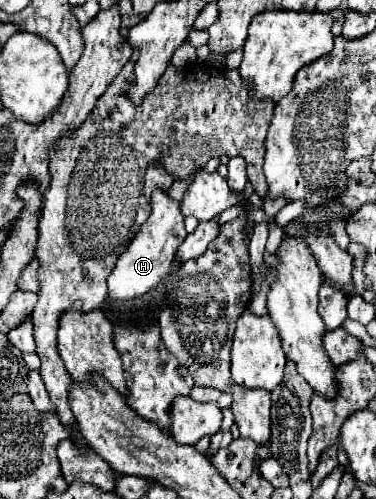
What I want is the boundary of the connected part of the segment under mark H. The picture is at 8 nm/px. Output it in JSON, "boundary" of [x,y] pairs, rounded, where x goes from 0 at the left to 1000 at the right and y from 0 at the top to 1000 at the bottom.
{"boundary":[[[412,383],[402,395],[402,431],[386,451],[375,451],[364,475],[348,483],[348,491],[322,507],[311,519],[306,539],[295,543],[285,567],[290,567],[290,599],[301,603],[343,603],[359,595],[386,591],[396,579],[407,579],[449,543],[465,519],[465,507],[492,483],[492,451],[487,431],[476,423],[476,403],[460,403],[439,383]]]}

